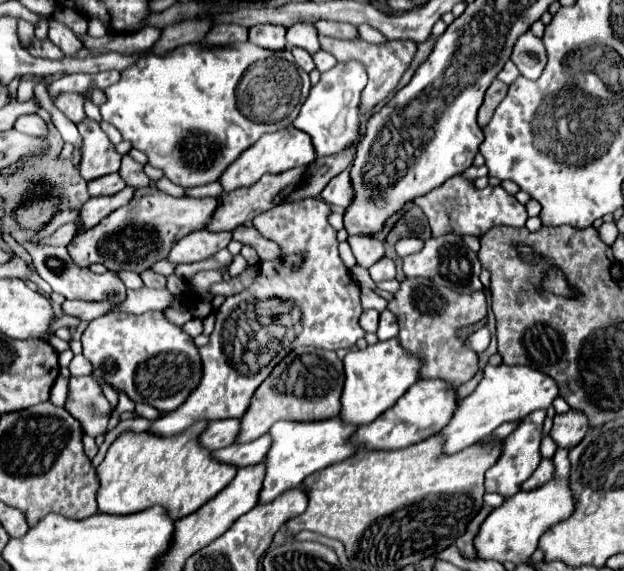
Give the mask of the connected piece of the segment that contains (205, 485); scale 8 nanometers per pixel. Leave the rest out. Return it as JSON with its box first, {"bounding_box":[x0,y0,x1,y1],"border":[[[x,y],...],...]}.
{"bounding_box":[97,420,237,518],"border":[[[199,420],[173,436],[159,436],[153,432],[137,434],[131,430],[121,432],[97,468],[101,480],[97,492],[99,512],[135,514],[159,504],[165,506],[173,518],[183,518],[217,496],[235,478],[237,468],[215,460],[211,452],[201,446],[199,438],[205,428],[207,422]]]}

